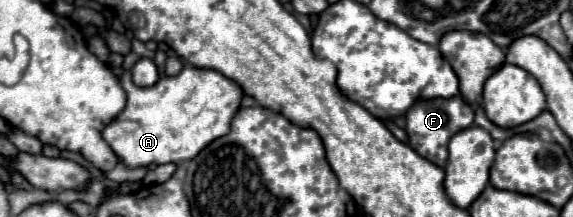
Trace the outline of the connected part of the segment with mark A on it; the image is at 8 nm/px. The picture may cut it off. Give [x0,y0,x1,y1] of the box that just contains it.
[104,65,242,167]

